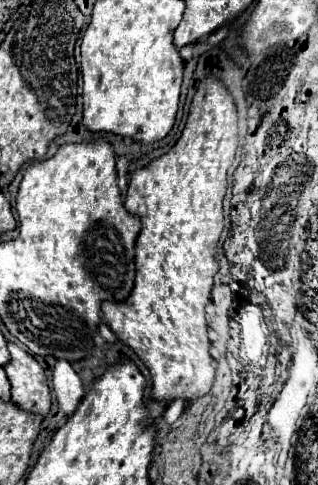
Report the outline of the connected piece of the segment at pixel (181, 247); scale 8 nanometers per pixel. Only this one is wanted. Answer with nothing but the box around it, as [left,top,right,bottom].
[102,78,238,404]

